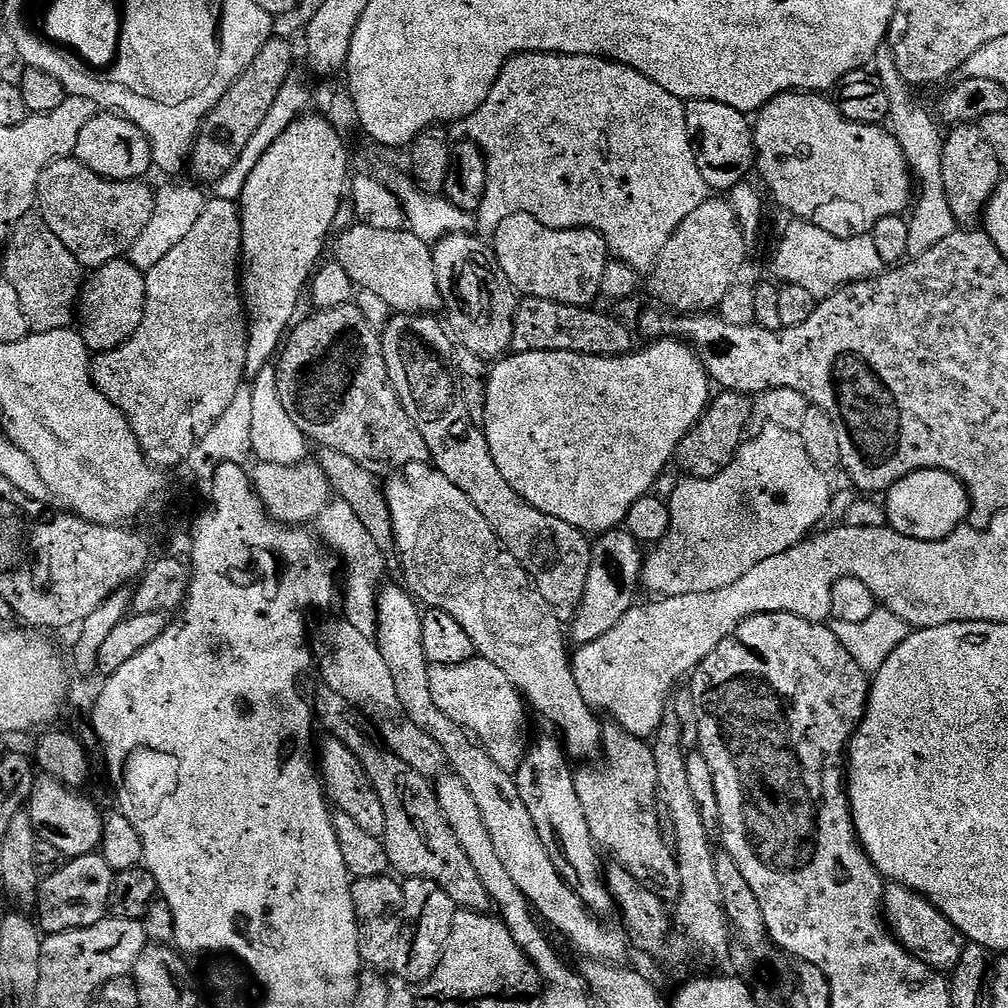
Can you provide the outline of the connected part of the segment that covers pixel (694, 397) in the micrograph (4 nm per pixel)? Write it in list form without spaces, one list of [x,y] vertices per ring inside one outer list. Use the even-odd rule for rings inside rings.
[[[657,340],[647,346],[649,348],[644,348],[641,352],[640,349],[633,350],[629,356],[618,358],[598,358],[569,352],[517,352],[501,359],[495,365],[497,368],[491,369],[482,425],[484,437],[488,439],[494,466],[502,470],[502,478],[506,478],[506,482],[510,482],[510,486],[514,486],[514,490],[518,490],[518,494],[522,494],[522,498],[530,502],[530,506],[542,510],[542,514],[562,518],[562,522],[574,526],[582,533],[599,534],[619,529],[630,506],[634,506],[638,498],[649,495],[655,489],[656,479],[673,463],[676,447],[682,442],[682,438],[686,438],[690,429],[696,427],[707,412],[710,397],[713,395],[713,385],[710,383],[708,369],[705,368],[699,352],[684,341]]]

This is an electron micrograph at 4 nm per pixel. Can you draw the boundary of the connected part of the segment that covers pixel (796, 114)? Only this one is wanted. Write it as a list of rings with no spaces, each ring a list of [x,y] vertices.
[[[784,92],[781,96],[776,96],[767,106],[761,108],[754,120],[754,135],[756,137],[756,167],[755,171],[760,172],[760,176],[764,179],[763,187],[768,187],[767,195],[777,200],[782,207],[788,212],[793,212],[792,216],[797,220],[803,220],[806,223],[813,224],[821,228],[829,234],[840,239],[858,239],[867,237],[874,230],[874,226],[878,226],[878,222],[882,222],[882,218],[890,218],[891,216],[901,215],[908,204],[908,199],[914,196],[914,176],[910,171],[907,158],[903,154],[902,146],[895,140],[888,130],[880,126],[871,124],[855,124],[846,119],[840,113],[839,107],[831,99],[825,98],[820,94],[811,92]]]

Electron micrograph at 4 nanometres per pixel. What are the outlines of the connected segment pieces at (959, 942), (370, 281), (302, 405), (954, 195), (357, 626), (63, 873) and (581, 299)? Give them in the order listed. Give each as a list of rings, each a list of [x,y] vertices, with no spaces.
[[[889,883],[884,889],[884,918],[896,941],[910,954],[926,962],[926,966],[945,974],[958,966],[966,943],[962,930],[958,930],[958,926],[954,926],[954,922],[950,922],[950,918],[922,894],[901,884]]]
[[[353,223],[353,228],[348,228],[340,236],[336,244],[335,263],[340,264],[346,274],[350,274],[353,285],[360,290],[371,290],[379,294],[396,314],[436,314],[441,311],[442,301],[438,288],[438,274],[434,268],[432,257],[433,245],[427,244],[416,237],[412,231],[399,228],[398,230],[374,230],[374,226]]]
[[[355,303],[316,310],[313,313],[313,316],[306,317],[304,321],[301,319],[287,333],[278,356],[276,381],[282,406],[286,406],[286,414],[294,418],[294,426],[298,426],[298,430],[302,430],[302,434],[309,441],[316,443],[317,440],[320,448],[339,450],[341,454],[347,454],[354,458],[354,462],[362,462],[366,470],[381,478],[397,470],[404,470],[400,469],[408,464],[407,458],[400,456],[404,448],[424,450],[426,438],[422,438],[410,414],[406,414],[396,388],[390,382],[381,333],[370,322],[366,322],[366,318],[362,318],[362,310],[358,310]]]
[[[957,124],[943,137],[942,177],[946,197],[956,220],[968,226],[971,220],[979,221],[985,214],[996,187],[1002,179],[1002,169],[993,147],[987,142],[982,130],[975,124]]]
[[[339,498],[333,499],[332,503],[328,505],[328,508],[322,510],[318,521],[318,535],[324,541],[325,545],[339,557],[343,567],[344,564],[348,567],[348,589],[345,592],[343,589],[342,592],[342,604],[344,600],[345,612],[343,612],[343,615],[346,617],[348,623],[354,626],[354,630],[366,634],[366,638],[376,640],[376,632],[379,630],[378,604],[380,602],[382,585],[385,583],[384,560],[386,560],[386,553],[374,543],[374,538],[370,538],[366,526],[362,526],[362,518],[358,518],[358,514],[354,514],[354,510],[350,510],[348,503]]]
[[[99,854],[73,856],[58,874],[43,877],[40,895],[36,898],[35,919],[45,933],[69,932],[94,926],[109,915],[112,903],[112,877],[106,858]]]
[[[510,214],[490,240],[498,266],[506,270],[513,288],[521,297],[546,298],[579,308],[601,299],[602,274],[610,259],[608,243],[589,228],[551,228],[530,214]]]

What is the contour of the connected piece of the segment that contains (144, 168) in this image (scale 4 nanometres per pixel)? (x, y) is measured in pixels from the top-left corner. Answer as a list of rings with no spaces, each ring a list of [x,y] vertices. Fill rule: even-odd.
[[[104,110],[86,126],[82,126],[82,134],[78,134],[78,146],[74,153],[94,174],[107,180],[138,180],[147,177],[148,171],[153,171],[151,143],[147,134],[134,122],[112,110]]]

